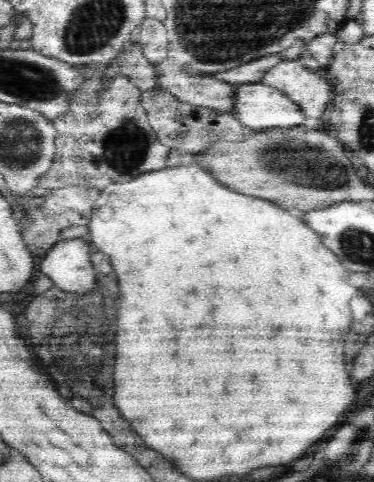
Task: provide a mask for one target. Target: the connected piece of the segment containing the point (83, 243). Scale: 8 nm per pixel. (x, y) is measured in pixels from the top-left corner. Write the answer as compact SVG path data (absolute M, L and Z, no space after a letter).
M86 238L57 242L41 261L40 271L60 290L72 294L91 292L99 278L91 264L89 244Z

